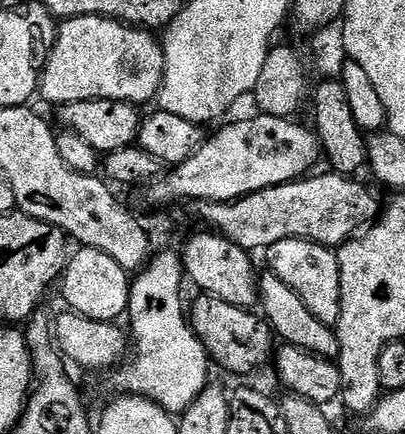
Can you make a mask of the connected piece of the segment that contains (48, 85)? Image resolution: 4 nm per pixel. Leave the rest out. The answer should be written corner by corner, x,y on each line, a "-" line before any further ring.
80,16
65,19
57,27
54,36
54,47
42,66
42,79
38,82
38,94
54,108
72,104
80,100
116,100
117,102
153,103
158,97
158,90
164,80
166,57
162,51
162,42
151,31
137,26
128,26
114,18
100,16

